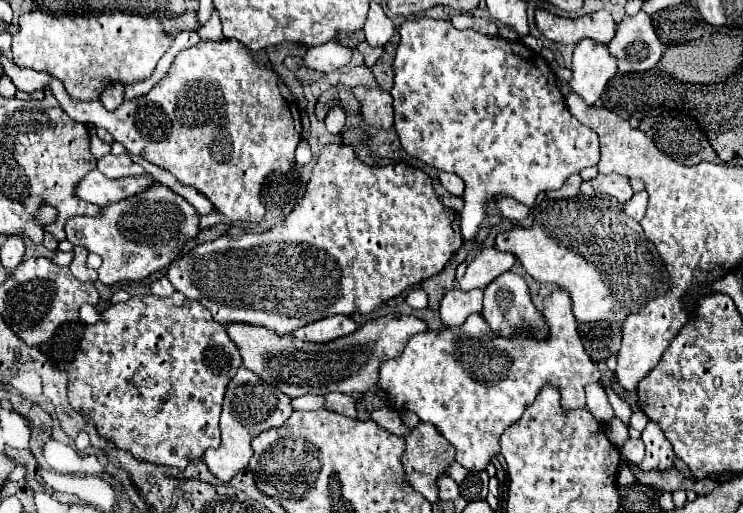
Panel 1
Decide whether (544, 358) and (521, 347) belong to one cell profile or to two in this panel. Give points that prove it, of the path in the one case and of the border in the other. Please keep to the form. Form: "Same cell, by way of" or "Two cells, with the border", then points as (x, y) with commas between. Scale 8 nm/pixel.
Same cell, by way of (534, 350)

